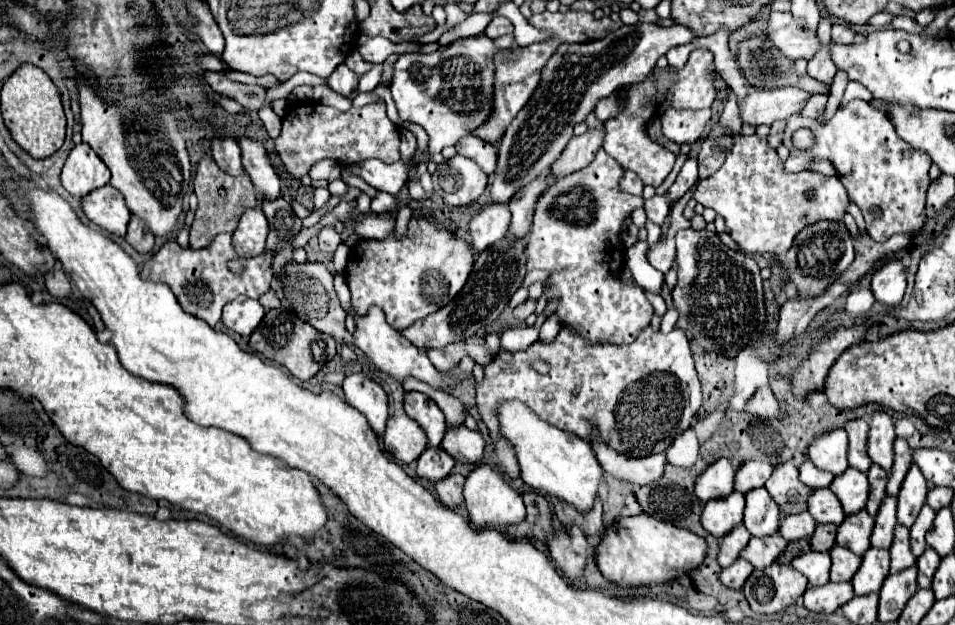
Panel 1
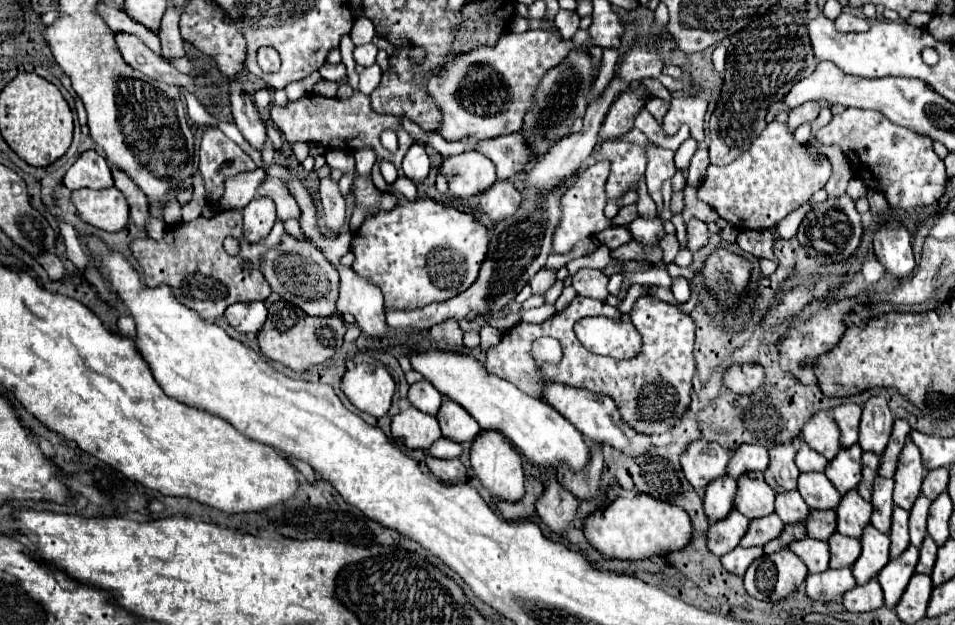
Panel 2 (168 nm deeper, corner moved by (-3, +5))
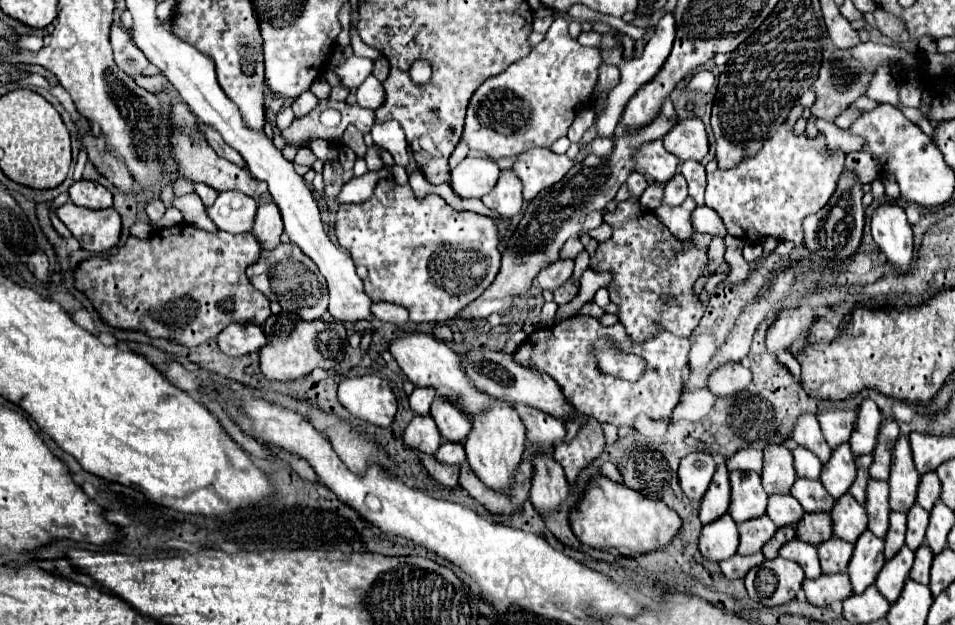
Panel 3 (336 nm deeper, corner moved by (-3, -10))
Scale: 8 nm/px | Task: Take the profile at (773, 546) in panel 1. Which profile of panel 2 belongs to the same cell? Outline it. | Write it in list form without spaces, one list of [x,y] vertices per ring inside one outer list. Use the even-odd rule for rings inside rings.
[[[775,513],[761,519],[753,519],[747,535],[741,539],[741,547],[763,547],[767,545],[767,541],[773,541],[775,537],[779,537],[783,527],[785,525],[779,521]]]

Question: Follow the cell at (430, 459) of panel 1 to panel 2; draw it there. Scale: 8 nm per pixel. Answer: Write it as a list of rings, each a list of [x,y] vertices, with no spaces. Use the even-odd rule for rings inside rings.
[[[437,439],[431,447],[429,447],[429,455],[437,457],[437,459],[455,459],[463,453],[463,447],[455,441],[447,441],[447,439]]]

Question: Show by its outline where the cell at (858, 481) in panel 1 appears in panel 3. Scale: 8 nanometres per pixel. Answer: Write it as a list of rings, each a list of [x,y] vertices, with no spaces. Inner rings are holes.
[[[843,444],[843,446],[835,448],[831,458],[827,460],[827,464],[823,464],[821,482],[833,498],[841,498],[853,484],[855,474],[857,474],[857,468],[855,468],[853,452],[851,452],[849,444]]]

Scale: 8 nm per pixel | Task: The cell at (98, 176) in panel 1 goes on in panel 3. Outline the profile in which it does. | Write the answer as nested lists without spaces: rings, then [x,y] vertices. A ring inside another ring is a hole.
[[[91,180],[75,182],[69,188],[69,198],[75,206],[83,206],[83,208],[101,210],[101,208],[111,208],[113,206],[111,192],[105,186],[101,186],[97,182],[91,182]]]

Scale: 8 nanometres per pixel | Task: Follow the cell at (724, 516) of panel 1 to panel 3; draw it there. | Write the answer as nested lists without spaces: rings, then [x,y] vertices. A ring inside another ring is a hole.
[[[719,462],[715,476],[711,480],[711,486],[701,500],[699,520],[703,524],[709,524],[715,518],[723,516],[727,508],[729,508],[729,472],[725,468],[725,462]]]

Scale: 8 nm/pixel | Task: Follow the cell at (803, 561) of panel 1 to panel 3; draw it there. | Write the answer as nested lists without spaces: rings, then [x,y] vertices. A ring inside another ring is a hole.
[[[793,538],[791,542],[785,542],[783,548],[779,550],[781,558],[795,560],[803,570],[807,578],[819,578],[821,576],[821,566],[819,566],[819,556],[817,548],[813,544],[807,544],[803,540]]]

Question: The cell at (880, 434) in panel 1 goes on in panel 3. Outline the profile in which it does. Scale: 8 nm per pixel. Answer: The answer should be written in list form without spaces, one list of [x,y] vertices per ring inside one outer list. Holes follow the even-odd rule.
[[[871,398],[863,400],[863,404],[857,410],[855,430],[853,430],[851,440],[849,440],[849,446],[851,446],[855,456],[871,454],[875,450],[877,432],[879,432],[881,422],[883,422],[883,416],[881,416],[877,404]]]

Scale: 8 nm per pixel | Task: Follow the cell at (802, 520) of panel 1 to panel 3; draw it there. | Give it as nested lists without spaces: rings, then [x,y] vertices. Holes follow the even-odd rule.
[[[775,494],[775,496],[769,496],[767,514],[775,522],[775,526],[781,528],[787,524],[795,526],[805,512],[803,512],[801,504],[791,494]]]

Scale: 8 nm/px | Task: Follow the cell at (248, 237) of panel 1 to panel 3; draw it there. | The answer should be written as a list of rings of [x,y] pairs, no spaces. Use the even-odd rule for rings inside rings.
[[[267,202],[257,208],[257,216],[251,232],[263,248],[271,250],[279,244],[279,236],[283,234],[283,220],[279,216],[279,208],[275,202]]]

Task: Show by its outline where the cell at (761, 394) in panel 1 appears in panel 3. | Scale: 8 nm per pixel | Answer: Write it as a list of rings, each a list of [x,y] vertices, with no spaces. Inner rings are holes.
[[[727,362],[715,368],[707,380],[709,390],[715,396],[733,396],[739,390],[745,390],[751,382],[751,370],[741,362]]]

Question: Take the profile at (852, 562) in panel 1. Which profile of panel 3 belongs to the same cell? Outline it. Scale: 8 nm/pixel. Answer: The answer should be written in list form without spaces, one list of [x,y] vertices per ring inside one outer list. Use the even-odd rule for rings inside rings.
[[[831,536],[831,540],[825,540],[823,544],[819,544],[817,550],[819,550],[821,570],[825,574],[845,572],[845,568],[849,566],[849,560],[853,556],[853,544],[843,542],[837,536]]]

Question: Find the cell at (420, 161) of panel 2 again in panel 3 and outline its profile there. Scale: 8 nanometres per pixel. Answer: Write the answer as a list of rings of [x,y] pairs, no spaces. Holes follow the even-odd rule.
[[[389,120],[385,124],[375,124],[371,130],[371,136],[377,146],[385,148],[393,156],[395,164],[407,166],[407,160],[409,160],[407,158],[407,142],[405,142],[405,132],[399,122]]]

